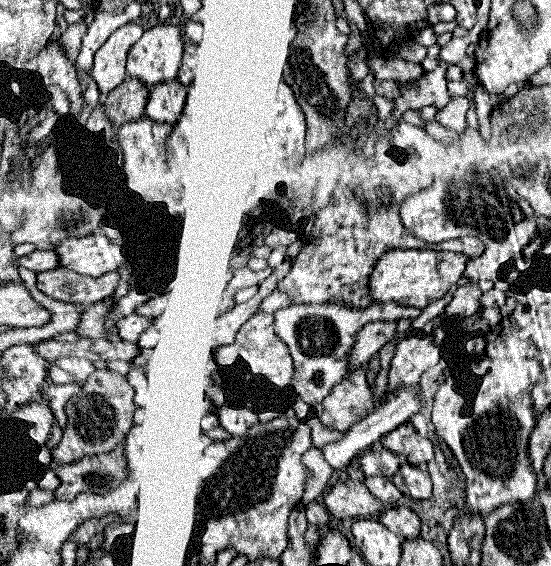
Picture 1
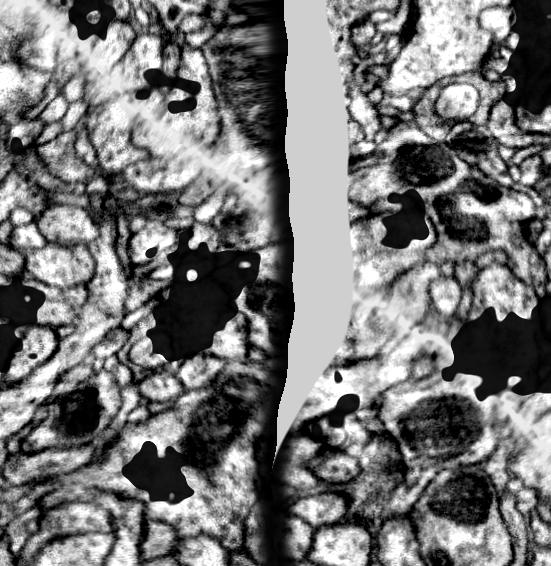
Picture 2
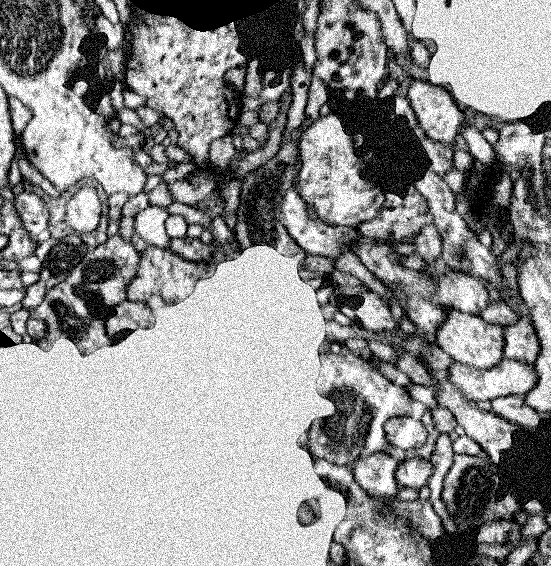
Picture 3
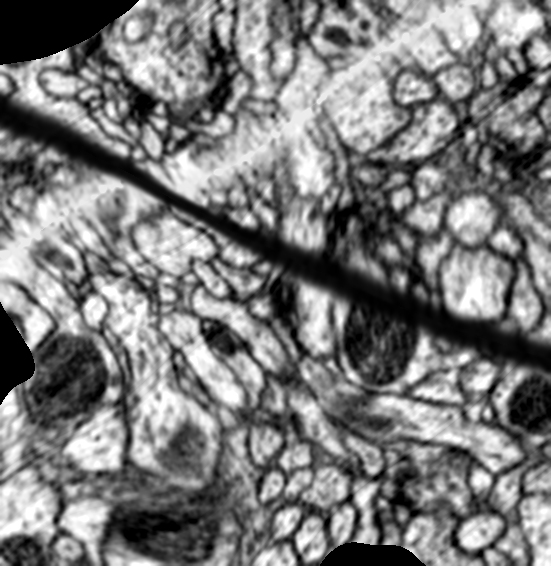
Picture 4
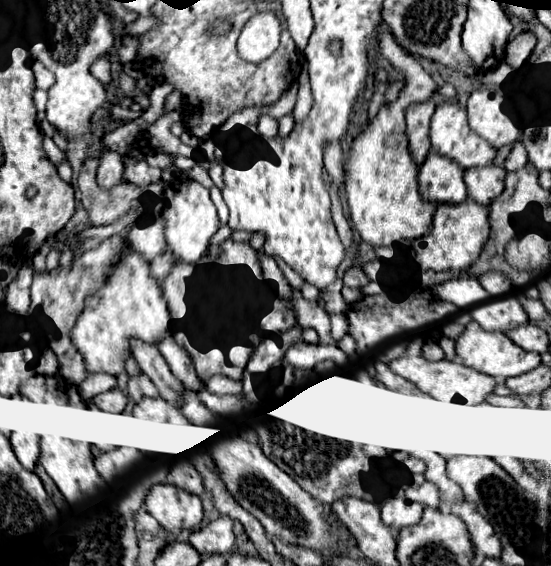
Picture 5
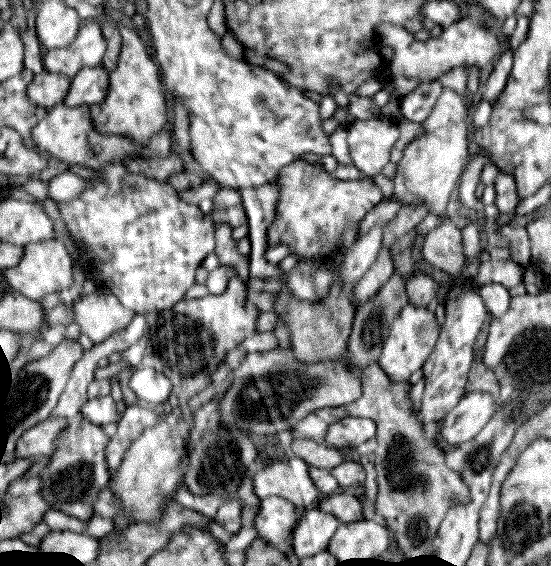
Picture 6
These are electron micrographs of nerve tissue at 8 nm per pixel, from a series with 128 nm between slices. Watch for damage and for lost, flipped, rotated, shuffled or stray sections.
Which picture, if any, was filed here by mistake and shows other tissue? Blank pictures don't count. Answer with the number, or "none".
none

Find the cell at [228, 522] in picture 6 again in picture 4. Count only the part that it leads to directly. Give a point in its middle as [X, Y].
[370, 456]

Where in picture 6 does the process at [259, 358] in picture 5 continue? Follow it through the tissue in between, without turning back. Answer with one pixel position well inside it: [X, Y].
[312, 281]

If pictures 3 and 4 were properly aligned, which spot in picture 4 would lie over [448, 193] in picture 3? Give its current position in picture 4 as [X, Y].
[466, 118]

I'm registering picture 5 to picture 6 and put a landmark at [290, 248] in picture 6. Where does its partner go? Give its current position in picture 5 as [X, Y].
[266, 353]

